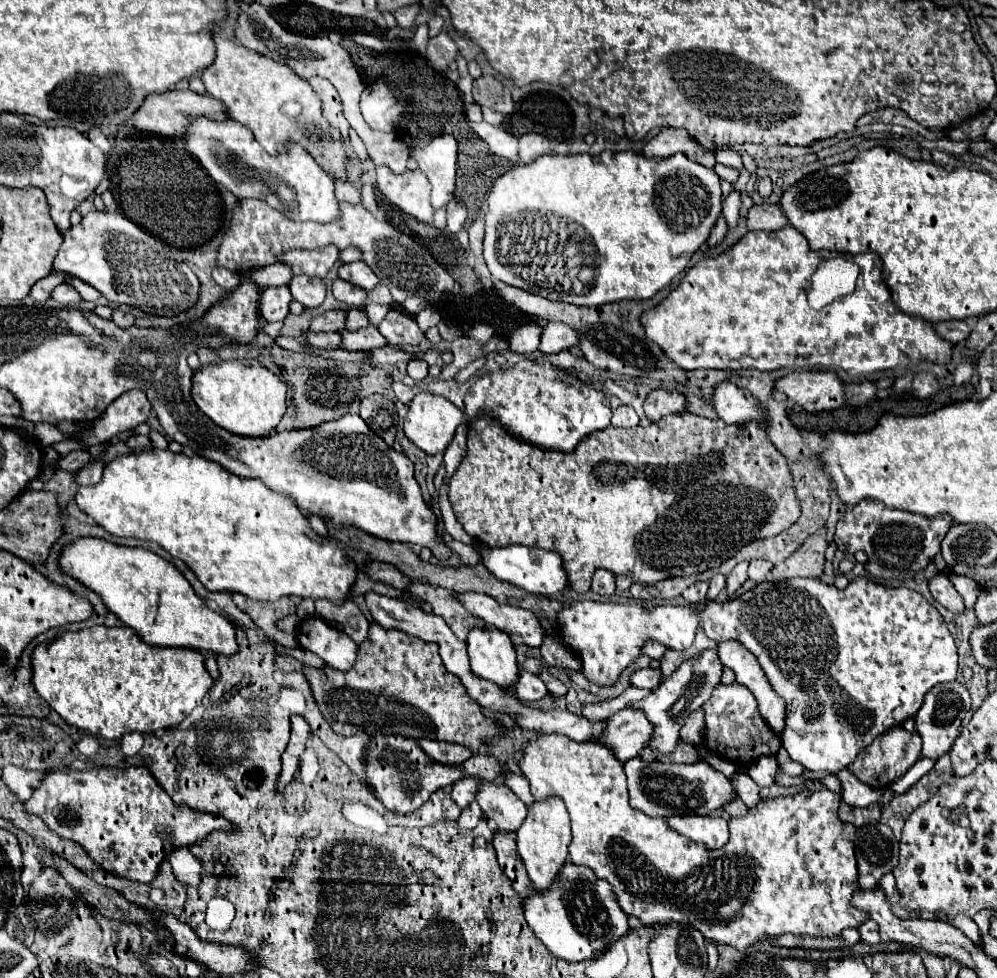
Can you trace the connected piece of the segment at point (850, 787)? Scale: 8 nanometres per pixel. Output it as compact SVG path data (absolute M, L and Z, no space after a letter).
M841 770L841 774L837 774L837 778L841 780L841 786L843 786L843 796L841 798L849 806L865 808L873 802L879 802L881 792L873 790L871 786L865 786L861 780L857 780L853 774L849 774L849 770Z

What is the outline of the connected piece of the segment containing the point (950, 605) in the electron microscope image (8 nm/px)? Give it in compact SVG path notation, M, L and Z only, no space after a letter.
M937 574L929 580L929 590L931 590L931 596L941 604L945 606L947 610L951 612L963 612L965 606L963 606L963 598L959 596L959 592L955 590L955 586L951 584L951 580L947 578L947 574Z

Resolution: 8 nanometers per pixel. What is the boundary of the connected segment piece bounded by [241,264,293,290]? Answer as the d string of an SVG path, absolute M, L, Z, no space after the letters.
M273 264L273 266L263 266L261 270L251 270L251 272L241 272L249 278L253 278L263 290L269 286L281 286L289 284L293 278L293 270L287 264Z

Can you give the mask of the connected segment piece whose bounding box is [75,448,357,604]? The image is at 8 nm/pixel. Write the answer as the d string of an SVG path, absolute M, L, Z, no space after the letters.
M151 448L139 454L117 456L105 466L99 484L77 490L75 502L81 512L89 514L107 532L159 544L173 558L183 560L211 592L239 592L247 598L269 602L281 596L327 598L339 604L347 598L357 574L355 562L341 556L341 548L333 546L327 538L317 536L289 496L269 490L261 480L241 480L217 462L197 454L187 456Z

